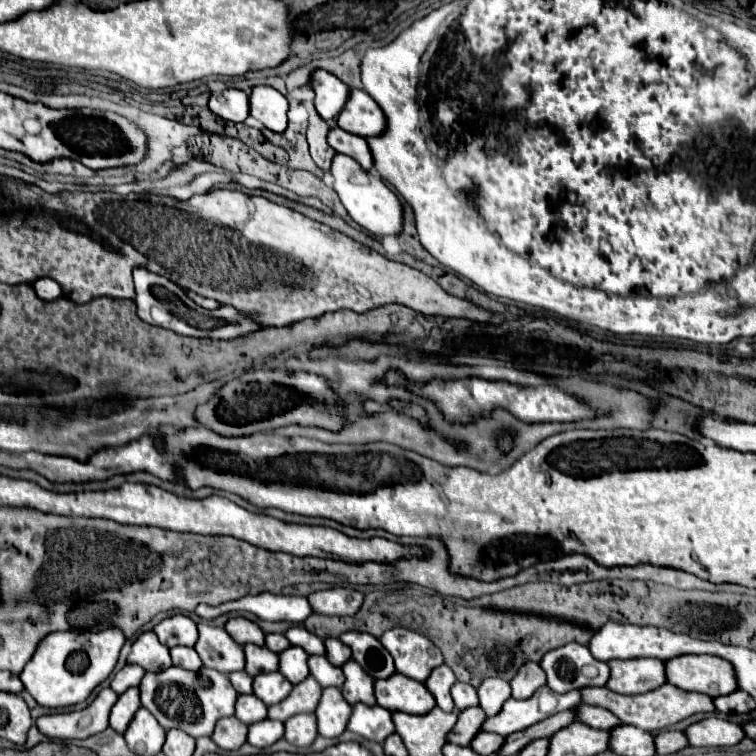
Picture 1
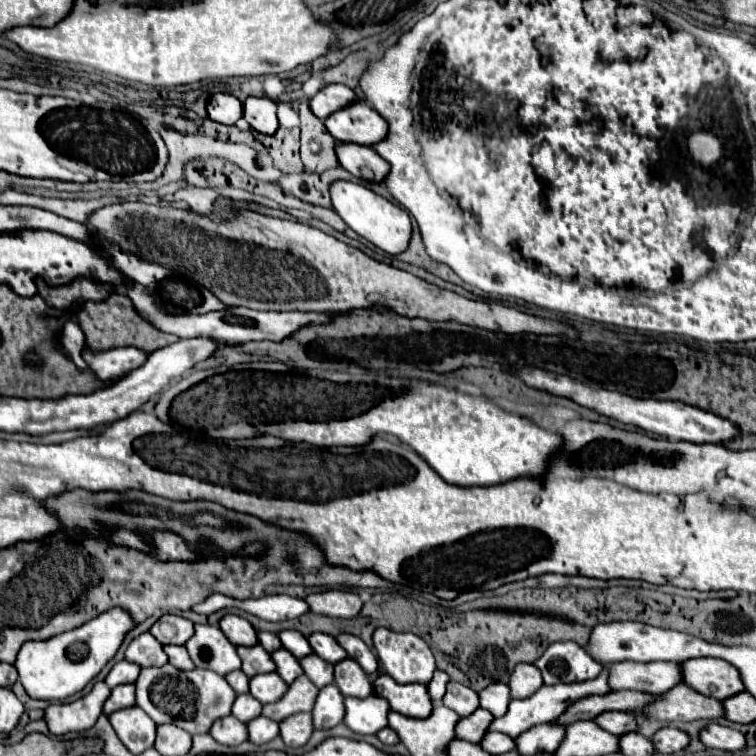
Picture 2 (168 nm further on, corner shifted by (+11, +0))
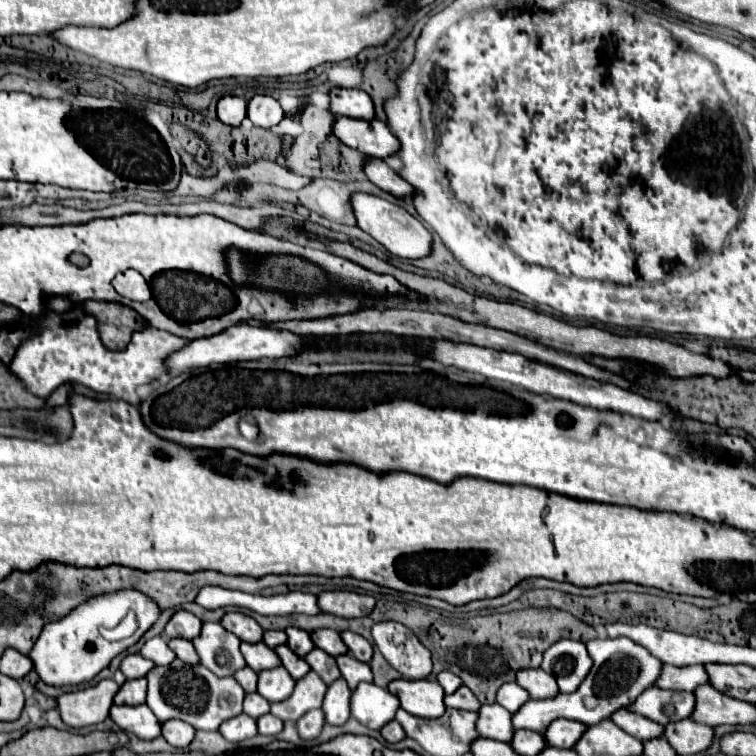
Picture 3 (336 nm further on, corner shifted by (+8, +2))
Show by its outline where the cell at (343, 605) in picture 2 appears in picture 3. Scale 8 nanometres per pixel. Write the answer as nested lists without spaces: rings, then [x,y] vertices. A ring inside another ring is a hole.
[[[349,590],[321,592],[317,602],[319,602],[321,612],[331,612],[331,614],[343,616],[343,618],[367,616],[375,606],[373,596],[359,594],[359,592],[349,592]]]

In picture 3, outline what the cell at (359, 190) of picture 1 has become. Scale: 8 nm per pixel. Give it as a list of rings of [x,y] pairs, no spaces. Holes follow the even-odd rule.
[[[353,192],[351,200],[349,200],[357,226],[367,232],[369,236],[373,236],[379,244],[383,244],[391,254],[399,256],[399,258],[423,258],[431,252],[431,234],[429,230],[415,218],[411,216],[405,208],[383,200],[379,196],[373,194],[365,194],[365,192]]]

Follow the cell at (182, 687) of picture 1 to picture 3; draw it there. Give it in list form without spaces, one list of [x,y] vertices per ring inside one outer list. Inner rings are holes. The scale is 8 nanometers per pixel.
[[[173,660],[167,666],[155,666],[149,674],[149,690],[147,690],[147,706],[161,720],[179,718],[191,724],[195,730],[217,730],[221,722],[239,716],[243,712],[243,696],[245,690],[233,676],[219,678],[205,666],[189,666],[181,660]]]

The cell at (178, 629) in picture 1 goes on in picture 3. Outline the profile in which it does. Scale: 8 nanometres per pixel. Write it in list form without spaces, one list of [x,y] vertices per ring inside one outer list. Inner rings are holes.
[[[185,610],[175,612],[165,626],[167,638],[193,640],[195,636],[199,636],[199,632],[201,632],[201,620],[197,616],[193,616],[191,612],[185,612]]]

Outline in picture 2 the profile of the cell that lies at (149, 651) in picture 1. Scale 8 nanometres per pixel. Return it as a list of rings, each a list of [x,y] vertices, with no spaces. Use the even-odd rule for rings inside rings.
[[[144,632],[126,650],[126,660],[144,666],[164,666],[168,662],[168,656],[162,650],[162,644],[150,634]]]

